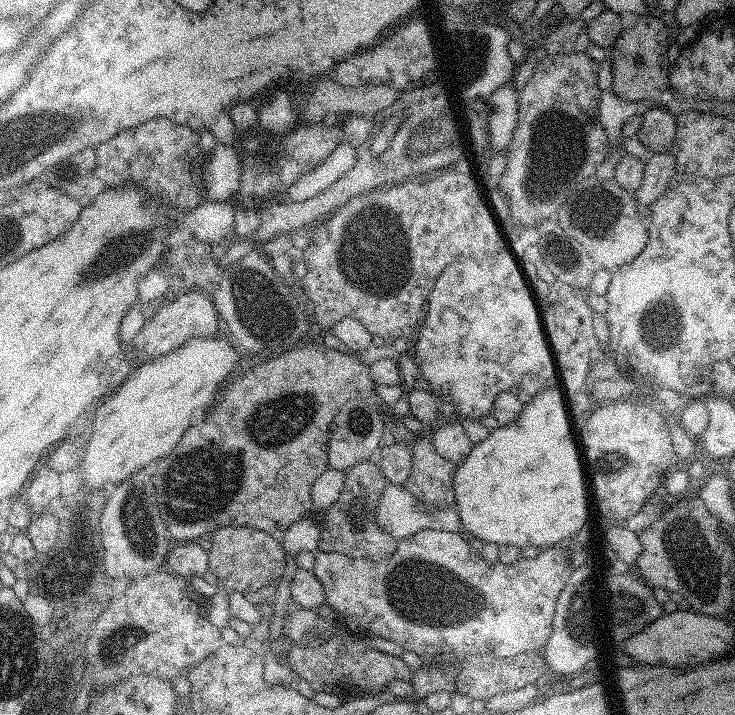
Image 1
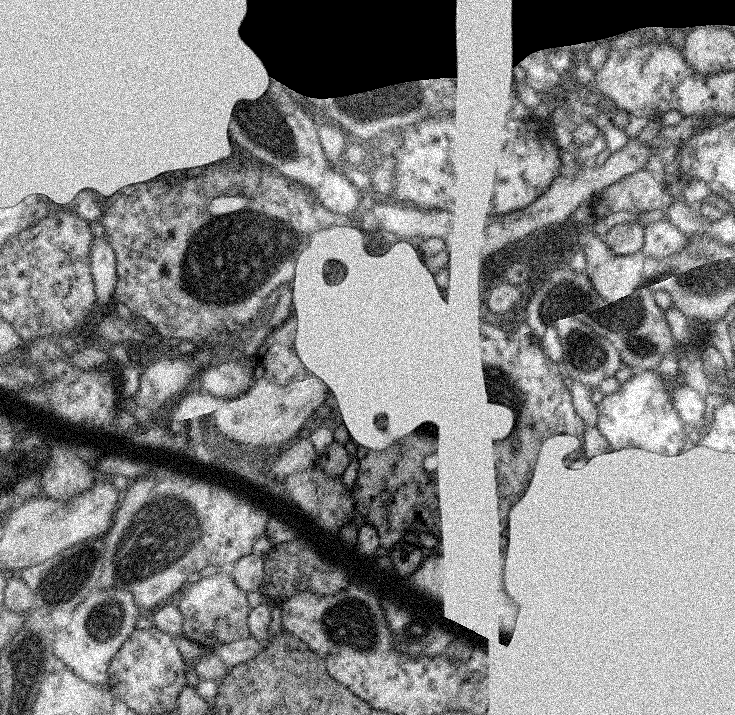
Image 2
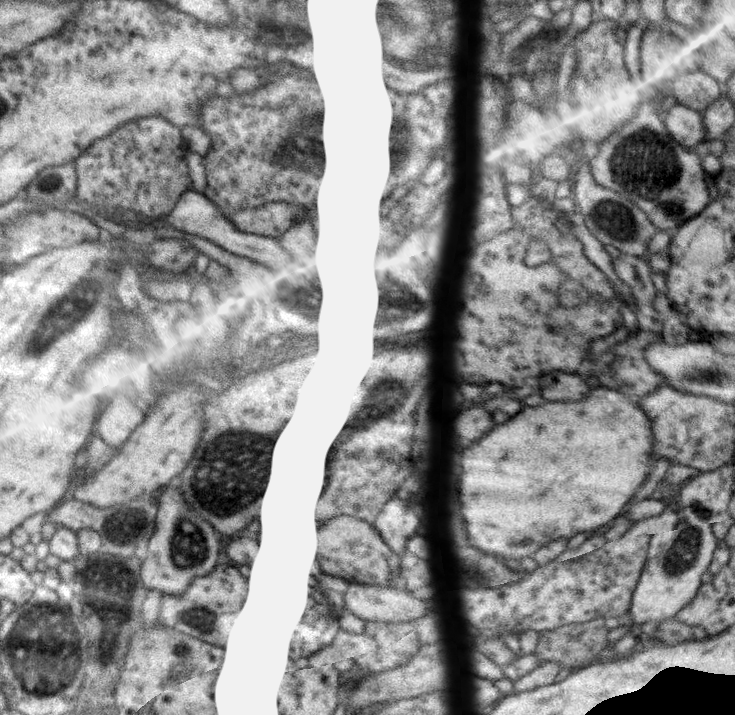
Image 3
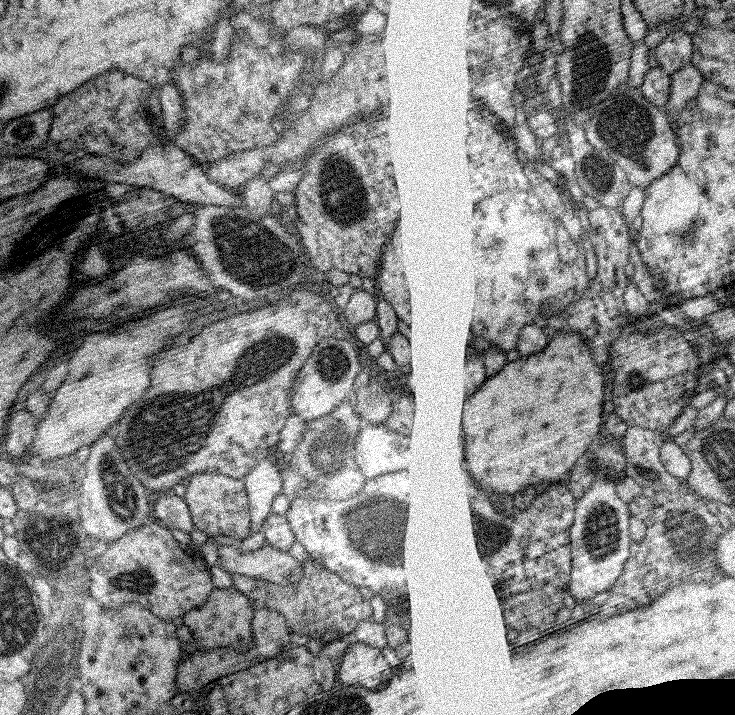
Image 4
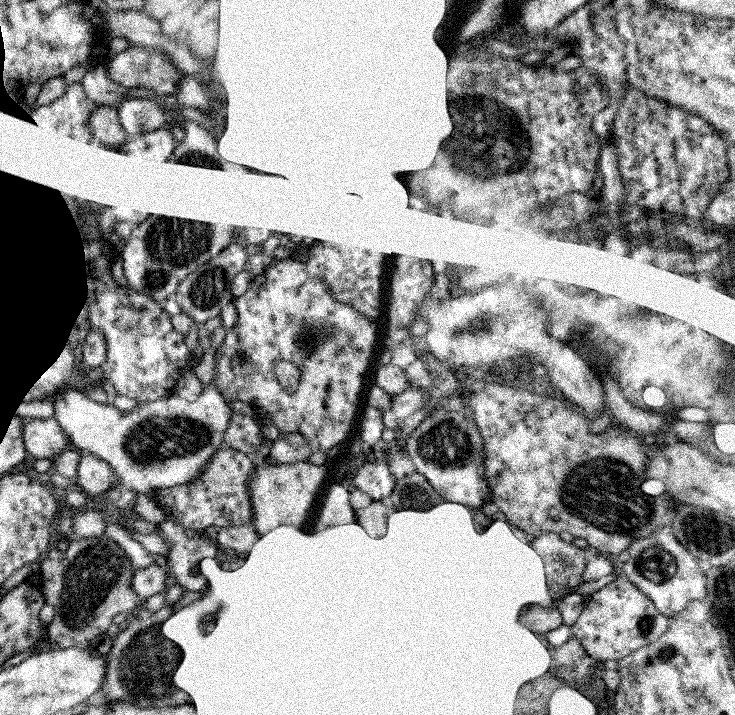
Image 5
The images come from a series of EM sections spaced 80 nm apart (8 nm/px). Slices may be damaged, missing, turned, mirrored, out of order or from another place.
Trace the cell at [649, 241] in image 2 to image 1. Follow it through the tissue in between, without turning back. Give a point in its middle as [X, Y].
[658, 170]

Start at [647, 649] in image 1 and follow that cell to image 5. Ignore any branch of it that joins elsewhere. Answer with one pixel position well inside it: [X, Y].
[55, 679]

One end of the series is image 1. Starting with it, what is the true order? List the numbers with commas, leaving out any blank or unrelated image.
1, 4, 3, 5, 2

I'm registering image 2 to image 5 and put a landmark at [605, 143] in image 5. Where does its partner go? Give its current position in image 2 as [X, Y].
[111, 261]

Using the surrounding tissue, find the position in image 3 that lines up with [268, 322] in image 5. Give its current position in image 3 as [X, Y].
[556, 262]

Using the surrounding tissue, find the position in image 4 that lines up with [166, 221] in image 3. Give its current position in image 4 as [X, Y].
[129, 173]

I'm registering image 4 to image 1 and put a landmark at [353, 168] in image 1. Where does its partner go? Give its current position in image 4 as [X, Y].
[299, 109]

